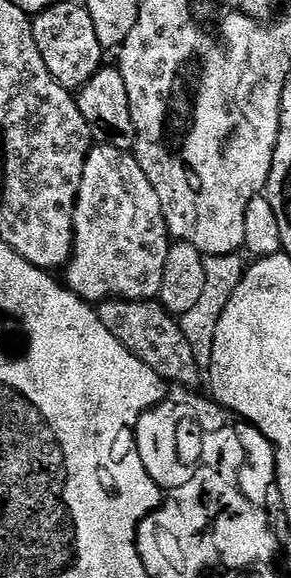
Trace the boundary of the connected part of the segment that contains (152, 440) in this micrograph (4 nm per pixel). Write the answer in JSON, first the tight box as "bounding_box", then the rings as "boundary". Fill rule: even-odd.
{"bounding_box":[135,387,238,491],"boundary":[[[179,387],[174,392],[175,395],[168,394],[159,404],[146,409],[140,415],[135,428],[135,442],[141,455],[141,463],[145,463],[145,471],[149,471],[151,478],[164,491],[175,490],[184,486],[189,479],[193,479],[197,455],[202,448],[221,448],[238,444],[237,424],[207,425],[198,416],[198,407],[186,399],[188,390]]]}

